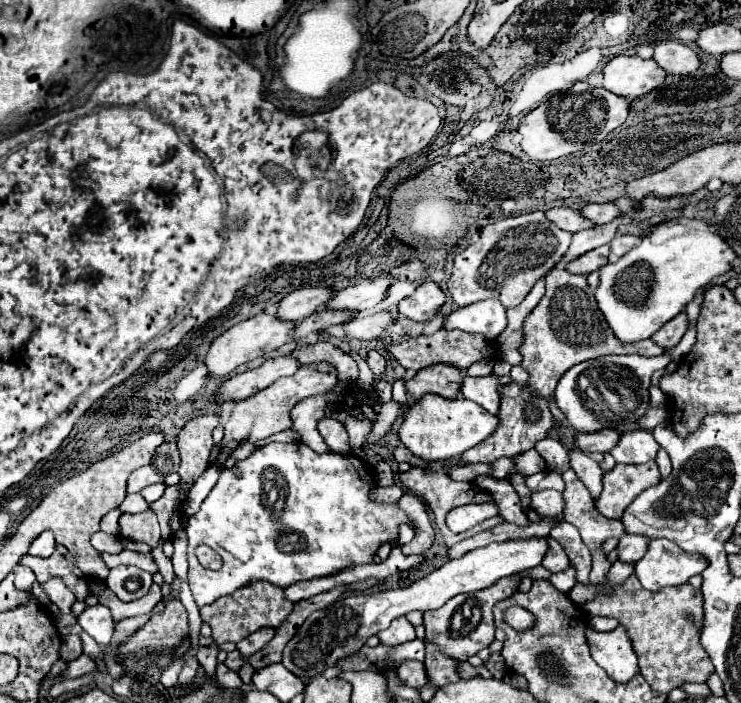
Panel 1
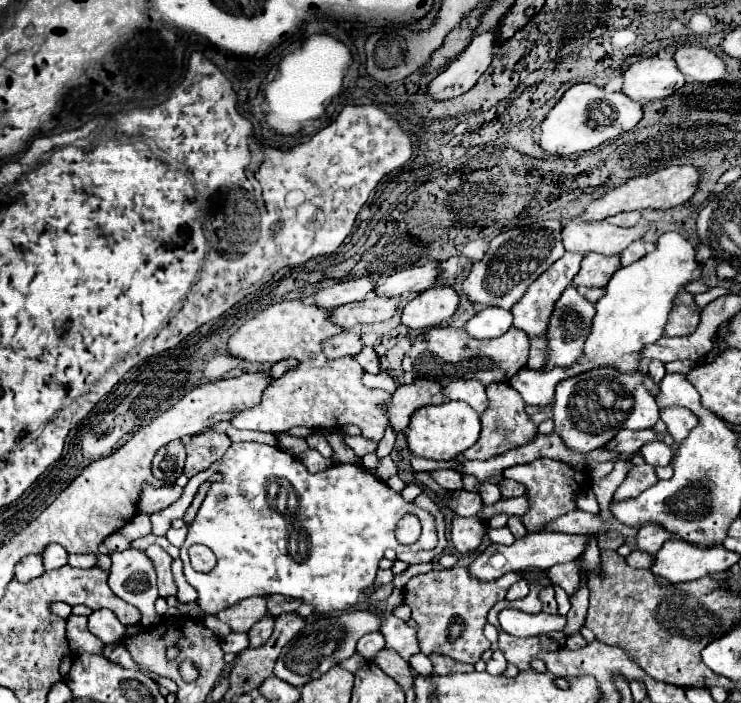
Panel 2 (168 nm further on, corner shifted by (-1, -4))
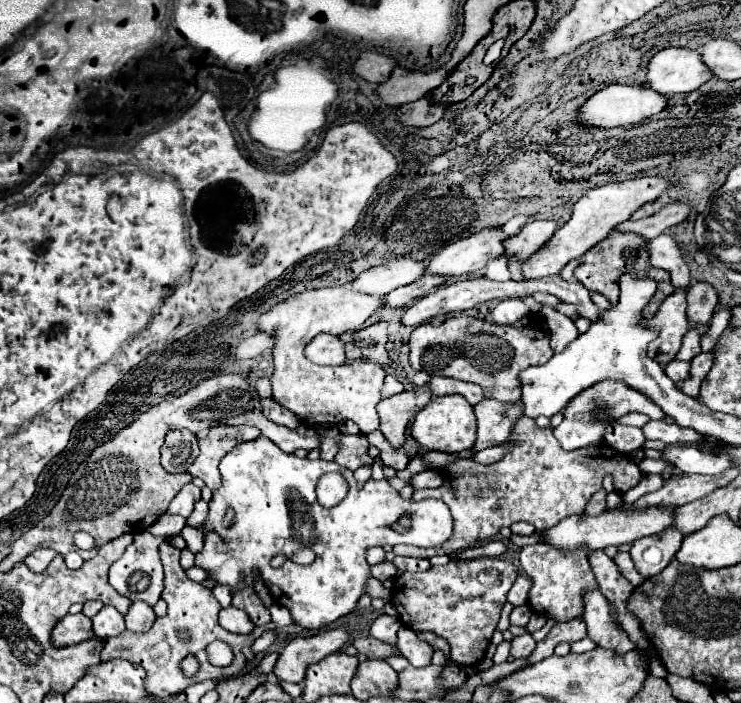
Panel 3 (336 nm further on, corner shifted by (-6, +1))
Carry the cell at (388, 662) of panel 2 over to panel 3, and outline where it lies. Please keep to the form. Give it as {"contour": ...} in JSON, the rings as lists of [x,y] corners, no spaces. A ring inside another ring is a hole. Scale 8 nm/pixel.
{"contour":[[[354,637],[352,645],[356,647],[358,653],[366,655],[368,659],[384,659],[392,655],[392,645],[386,645],[374,637]]]}

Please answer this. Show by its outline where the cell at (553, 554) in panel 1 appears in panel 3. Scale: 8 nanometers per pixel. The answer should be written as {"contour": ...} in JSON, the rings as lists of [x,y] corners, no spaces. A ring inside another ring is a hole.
{"contour":[[[600,589],[588,591],[584,595],[584,603],[586,603],[584,621],[588,625],[588,637],[596,645],[606,647],[606,649],[616,649],[620,653],[634,649],[634,643],[630,641],[630,637],[624,633],[624,629],[612,617],[610,605],[608,605],[606,597],[600,593]]]}

